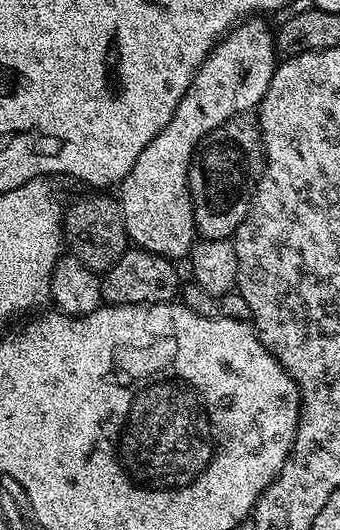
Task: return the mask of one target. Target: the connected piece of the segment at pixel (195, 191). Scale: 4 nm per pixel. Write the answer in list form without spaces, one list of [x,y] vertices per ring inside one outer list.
[[[250,113],[230,118],[199,141],[189,168],[189,188],[199,238],[221,240],[234,235],[249,212],[259,178],[263,175],[264,161],[259,123]]]

